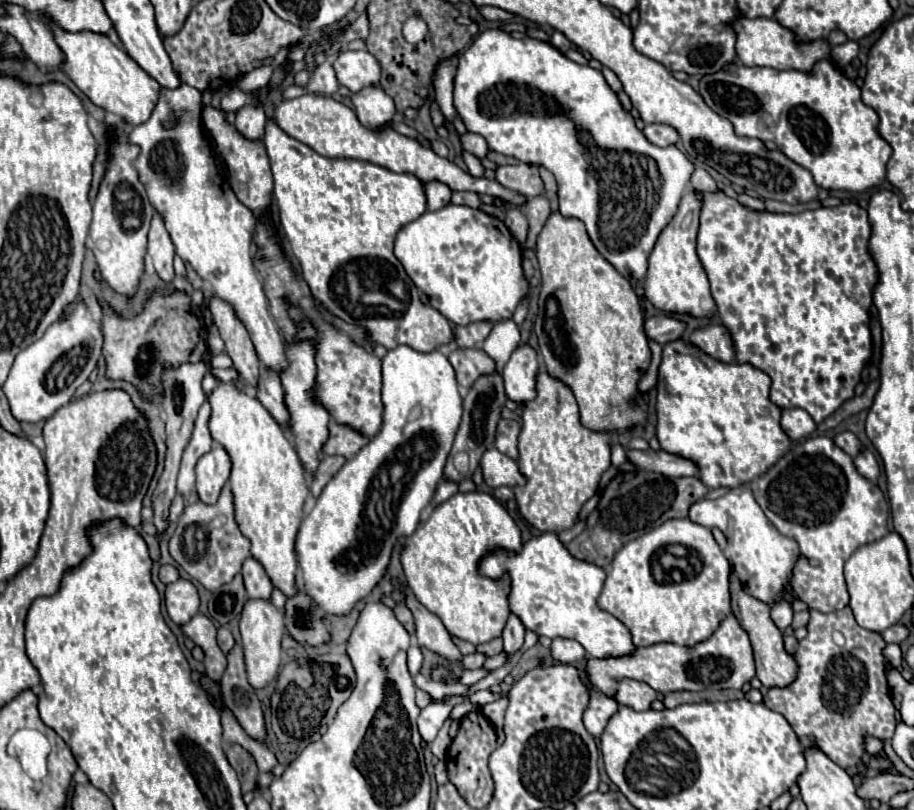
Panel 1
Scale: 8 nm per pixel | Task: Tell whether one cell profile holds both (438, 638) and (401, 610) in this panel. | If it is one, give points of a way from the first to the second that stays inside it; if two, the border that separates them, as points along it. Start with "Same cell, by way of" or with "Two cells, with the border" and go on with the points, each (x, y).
Two cells, with the border (403, 602), (406, 604), (406, 607), (408, 607), (408, 609), (410, 609), (410, 611), (412, 612), (415, 621), (414, 638)

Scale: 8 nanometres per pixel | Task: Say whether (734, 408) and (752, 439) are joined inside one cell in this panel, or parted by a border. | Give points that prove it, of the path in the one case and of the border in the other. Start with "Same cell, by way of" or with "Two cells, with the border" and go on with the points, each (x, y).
Same cell, by way of (740, 421)

